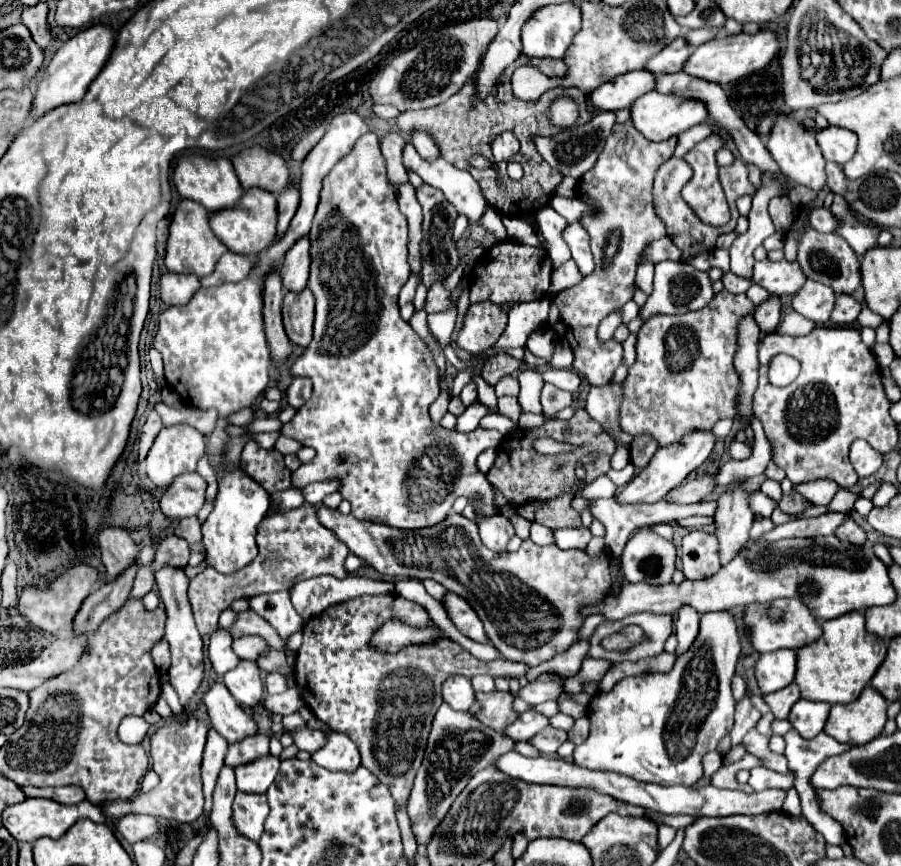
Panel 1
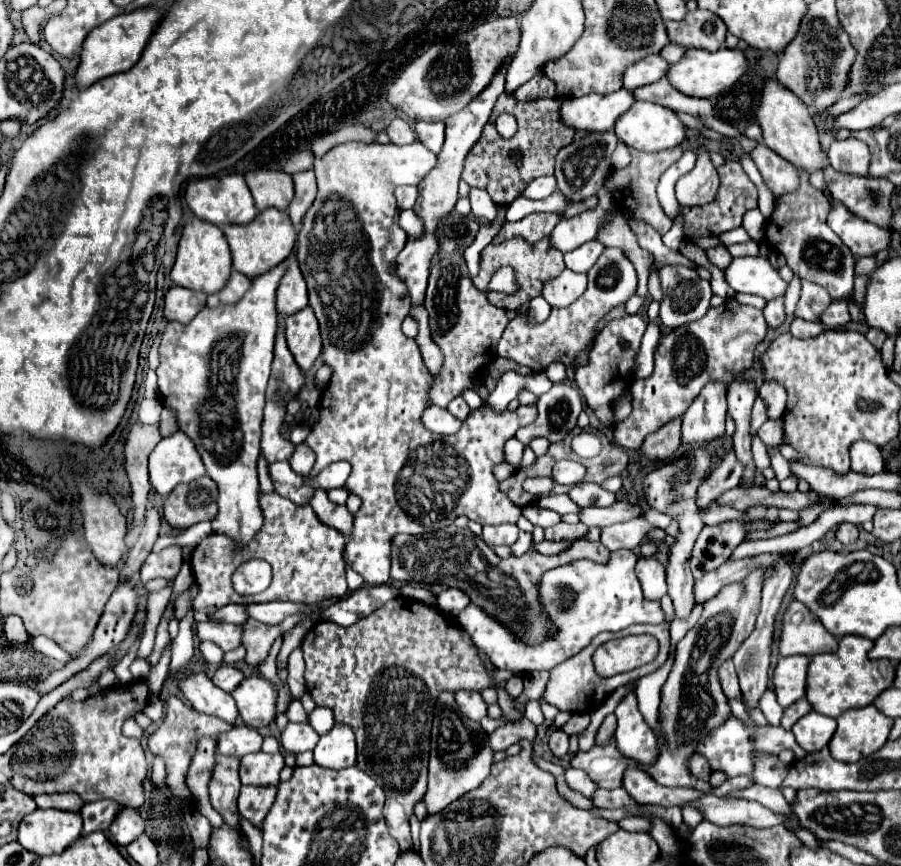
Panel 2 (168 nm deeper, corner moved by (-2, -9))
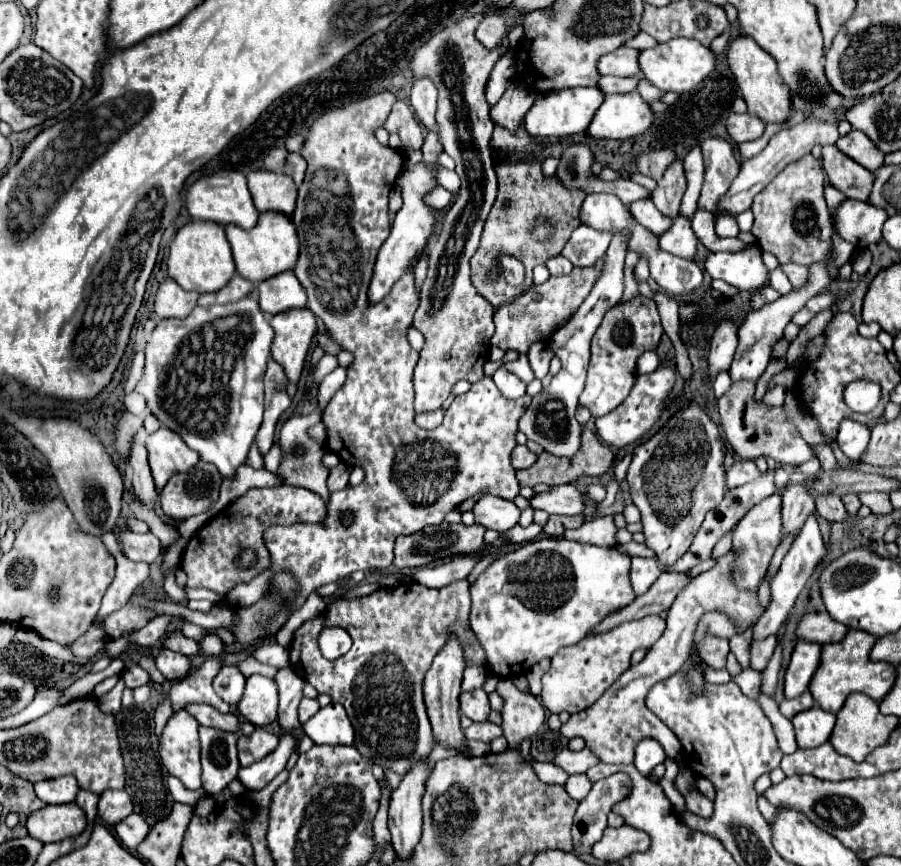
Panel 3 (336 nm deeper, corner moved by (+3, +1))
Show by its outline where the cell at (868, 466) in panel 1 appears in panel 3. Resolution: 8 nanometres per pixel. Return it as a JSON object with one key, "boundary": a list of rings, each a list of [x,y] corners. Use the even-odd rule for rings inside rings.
{"boundary":[[[844,419],[840,423],[840,429],[838,429],[838,447],[844,451],[846,457],[850,459],[860,459],[868,441],[870,441],[870,427],[868,425],[860,425],[858,421],[848,421]]]}

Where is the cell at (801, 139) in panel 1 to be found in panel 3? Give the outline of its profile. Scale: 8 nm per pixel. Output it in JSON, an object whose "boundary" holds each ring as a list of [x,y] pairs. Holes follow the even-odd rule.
{"boundary":[[[740,35],[730,41],[728,65],[744,101],[748,103],[750,113],[758,115],[764,123],[784,123],[790,117],[790,89],[780,77],[776,61],[760,45],[756,45],[752,37]]]}

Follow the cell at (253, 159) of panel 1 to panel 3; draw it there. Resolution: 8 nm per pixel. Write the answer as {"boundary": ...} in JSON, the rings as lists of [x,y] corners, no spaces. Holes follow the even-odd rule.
{"boundary":[[[250,171],[246,177],[254,205],[260,213],[264,211],[278,211],[284,215],[294,213],[298,189],[292,177],[272,171]]]}

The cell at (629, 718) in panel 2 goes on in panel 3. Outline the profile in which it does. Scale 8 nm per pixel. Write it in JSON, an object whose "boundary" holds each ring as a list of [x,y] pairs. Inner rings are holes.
{"boundary":[[[646,737],[636,745],[636,761],[634,761],[634,765],[642,775],[648,775],[656,765],[664,763],[664,759],[666,759],[666,753],[664,753],[662,745],[656,739]]]}

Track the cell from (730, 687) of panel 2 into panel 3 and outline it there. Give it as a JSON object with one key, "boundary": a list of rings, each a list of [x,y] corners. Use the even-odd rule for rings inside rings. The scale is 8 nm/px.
{"boundary":[[[706,633],[706,635],[696,643],[696,651],[698,651],[698,655],[700,655],[710,667],[722,669],[722,667],[726,667],[726,655],[728,655],[730,647],[728,647],[728,639]]]}

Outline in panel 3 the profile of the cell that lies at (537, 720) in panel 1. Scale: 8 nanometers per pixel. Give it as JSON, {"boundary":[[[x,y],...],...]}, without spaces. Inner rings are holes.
{"boundary":[[[484,721],[484,723],[472,723],[468,729],[464,729],[464,735],[466,735],[466,739],[476,739],[476,741],[490,743],[492,739],[502,735],[502,729],[498,729],[490,721]]]}

